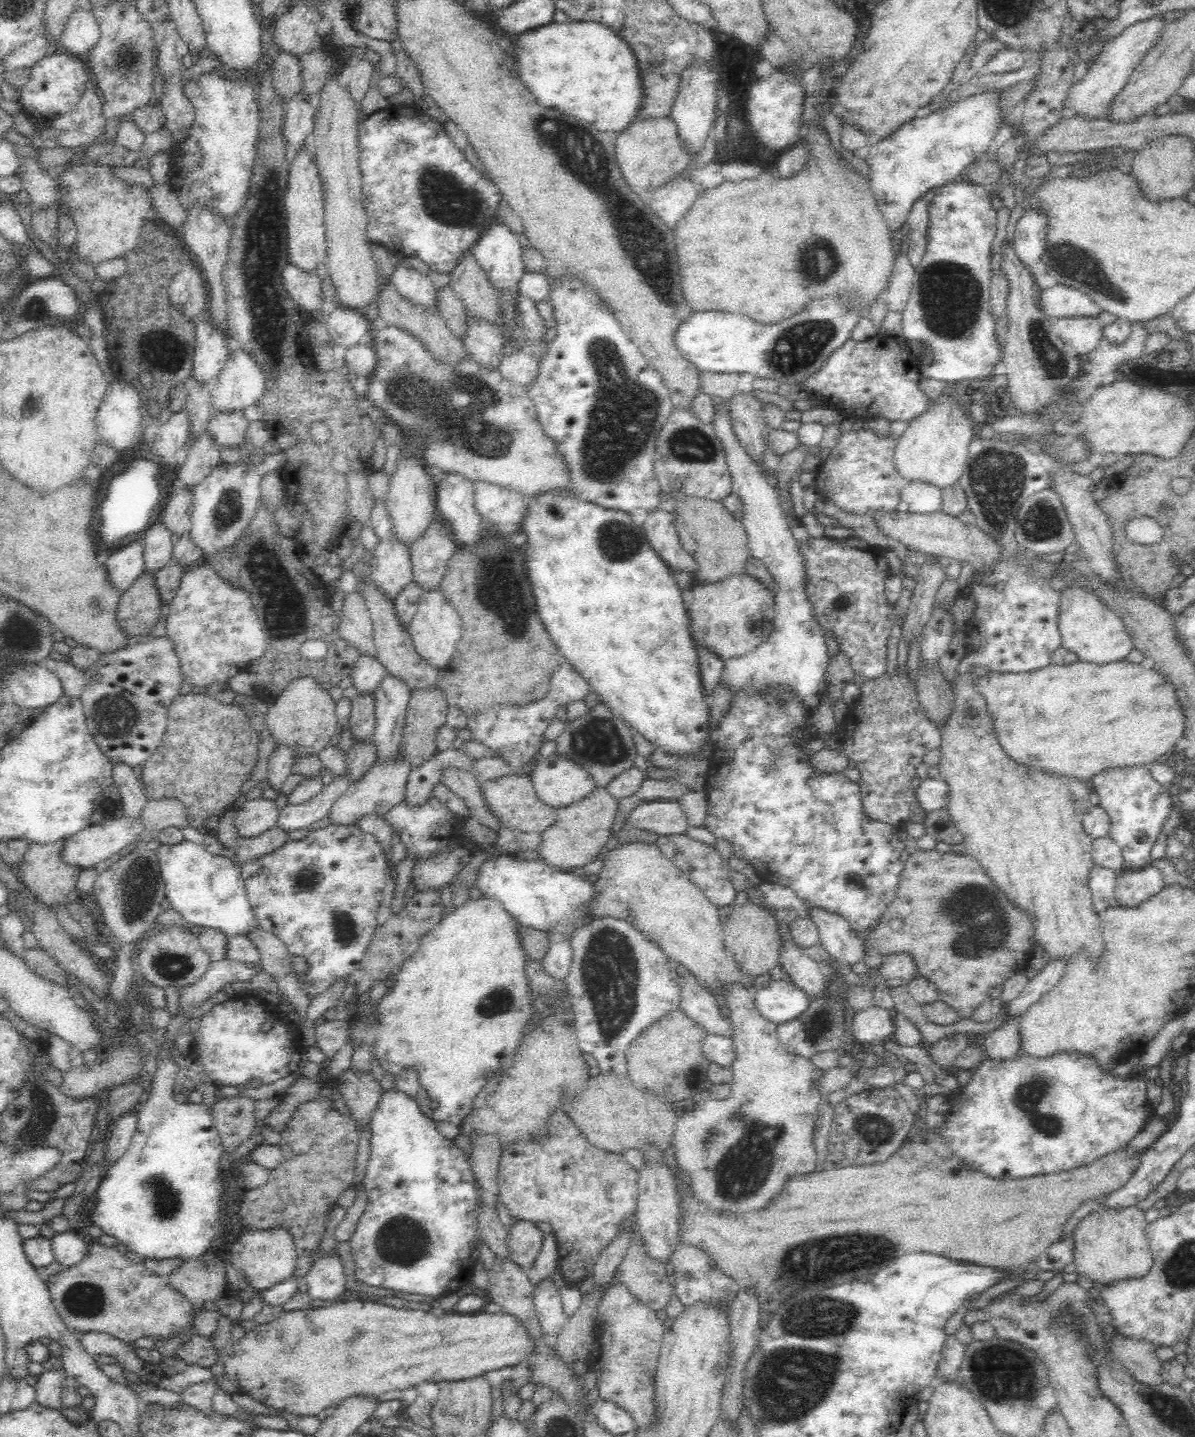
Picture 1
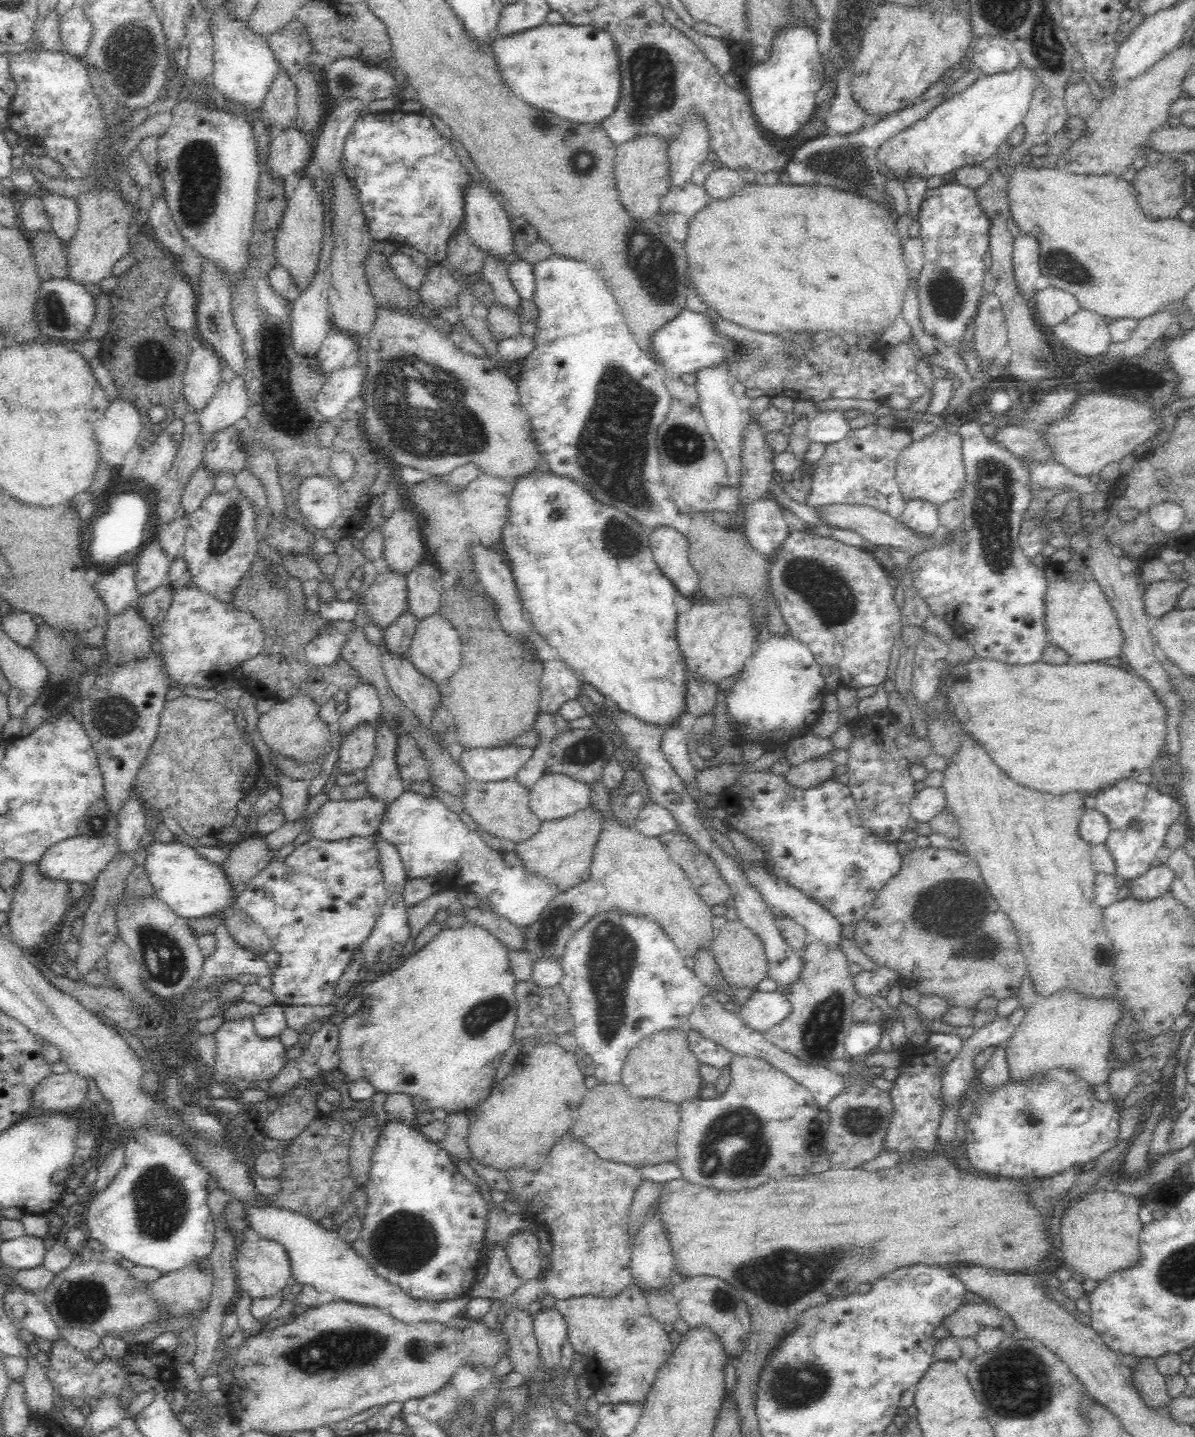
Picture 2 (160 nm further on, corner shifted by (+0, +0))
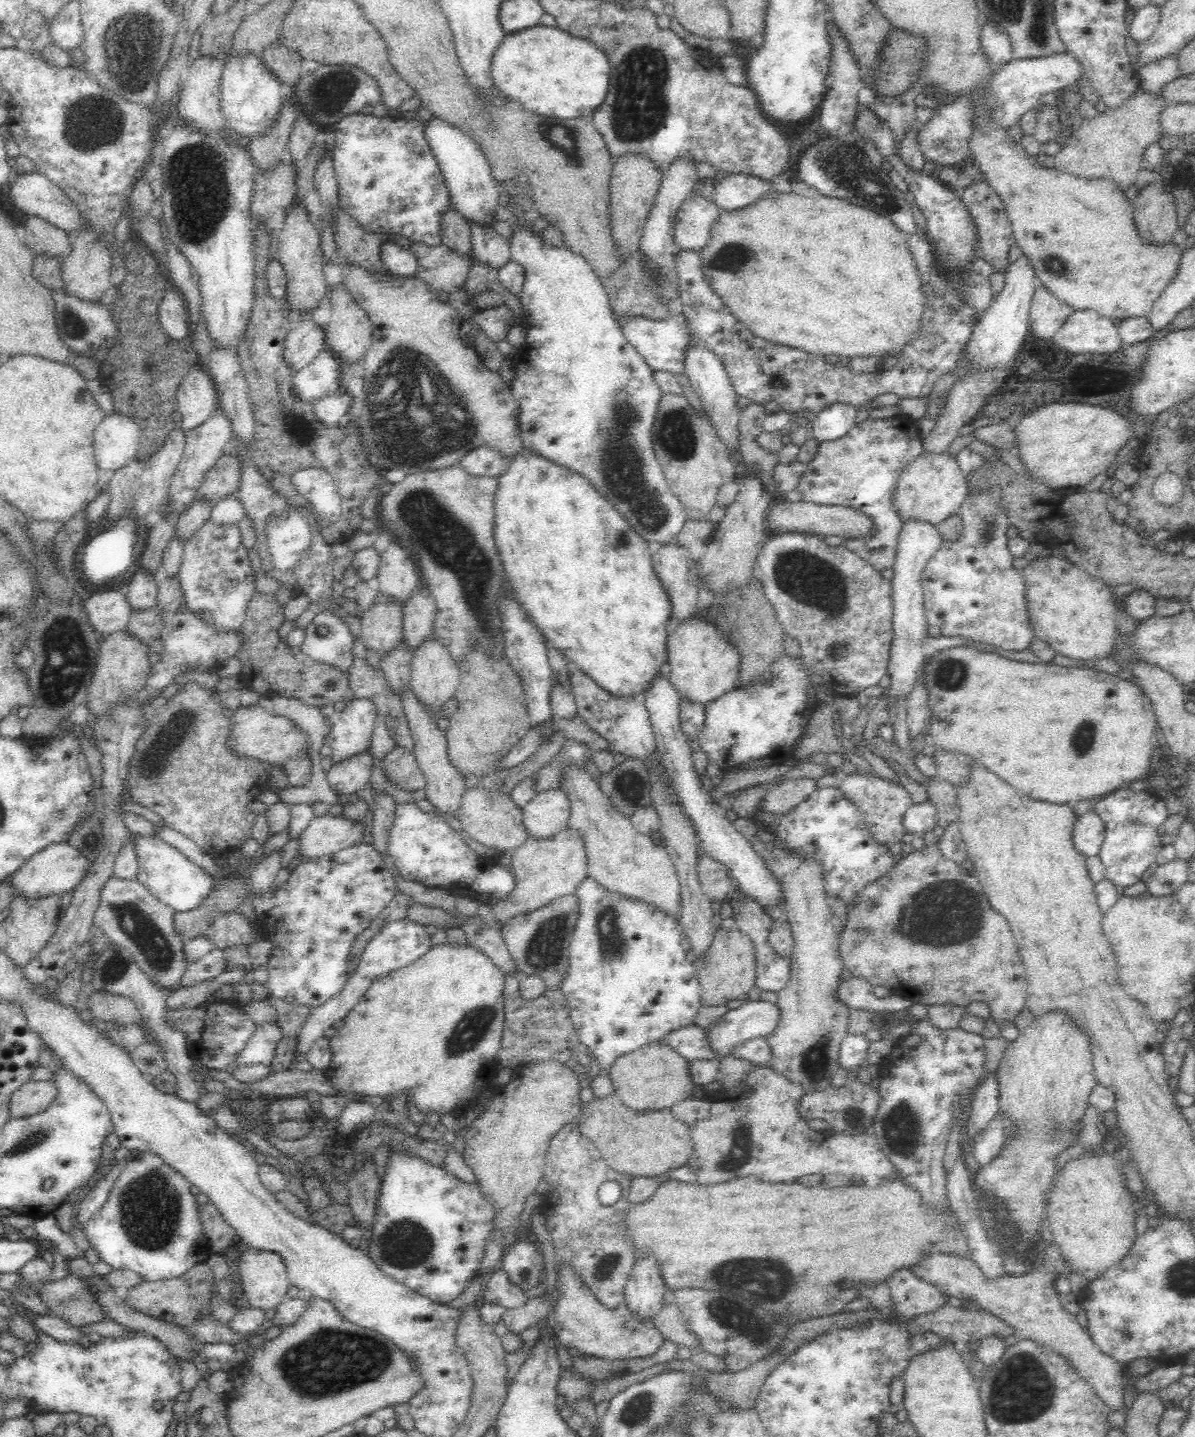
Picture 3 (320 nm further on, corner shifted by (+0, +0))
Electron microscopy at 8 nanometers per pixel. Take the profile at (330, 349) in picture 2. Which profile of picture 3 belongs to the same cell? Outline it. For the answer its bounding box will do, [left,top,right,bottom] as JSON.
[293,349,343,402]

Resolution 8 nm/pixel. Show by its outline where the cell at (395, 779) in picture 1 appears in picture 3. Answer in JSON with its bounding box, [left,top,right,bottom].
[299,814,372,856]

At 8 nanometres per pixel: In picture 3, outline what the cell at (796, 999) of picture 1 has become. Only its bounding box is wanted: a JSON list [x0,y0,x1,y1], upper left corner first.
[706,999,780,1056]

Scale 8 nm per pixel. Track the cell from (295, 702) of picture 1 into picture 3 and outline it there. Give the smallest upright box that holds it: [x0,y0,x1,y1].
[228,704,312,786]

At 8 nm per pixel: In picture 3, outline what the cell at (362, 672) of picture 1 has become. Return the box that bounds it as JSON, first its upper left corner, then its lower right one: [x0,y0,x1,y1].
[328,697,378,763]

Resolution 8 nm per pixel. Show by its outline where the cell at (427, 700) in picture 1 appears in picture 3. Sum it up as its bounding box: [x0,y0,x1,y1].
[383,745,426,791]

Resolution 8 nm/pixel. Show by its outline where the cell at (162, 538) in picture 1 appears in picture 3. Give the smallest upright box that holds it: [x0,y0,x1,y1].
[128,567,159,610]

